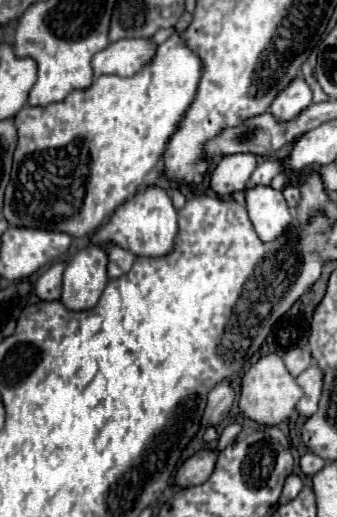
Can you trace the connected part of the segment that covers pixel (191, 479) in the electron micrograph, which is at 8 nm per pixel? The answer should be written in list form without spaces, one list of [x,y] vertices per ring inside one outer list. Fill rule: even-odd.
[[[199,450],[189,460],[183,462],[183,466],[177,470],[175,482],[183,488],[199,486],[213,474],[215,464],[217,464],[217,454],[213,450]]]

